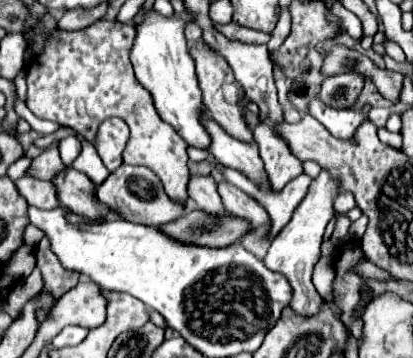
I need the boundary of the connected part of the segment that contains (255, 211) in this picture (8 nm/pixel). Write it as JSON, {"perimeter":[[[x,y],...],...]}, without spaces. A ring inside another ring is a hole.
{"perimeter":[[[218,182],[218,194],[222,204],[234,216],[240,216],[252,224],[252,234],[264,238],[268,232],[268,212],[246,192],[238,190],[228,182]]]}

